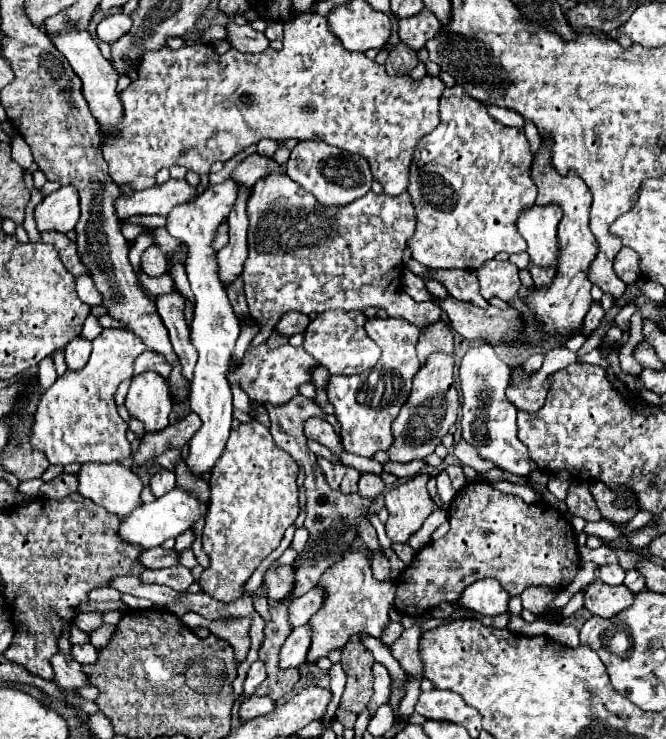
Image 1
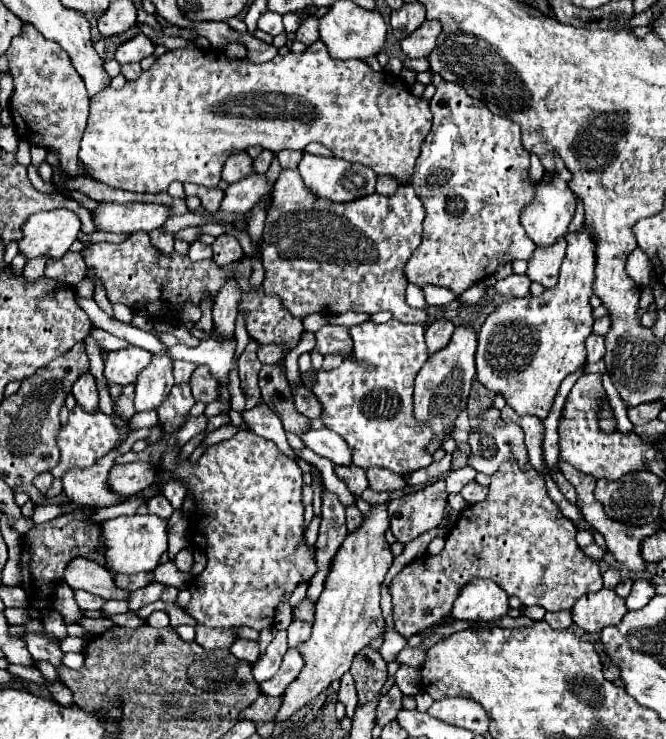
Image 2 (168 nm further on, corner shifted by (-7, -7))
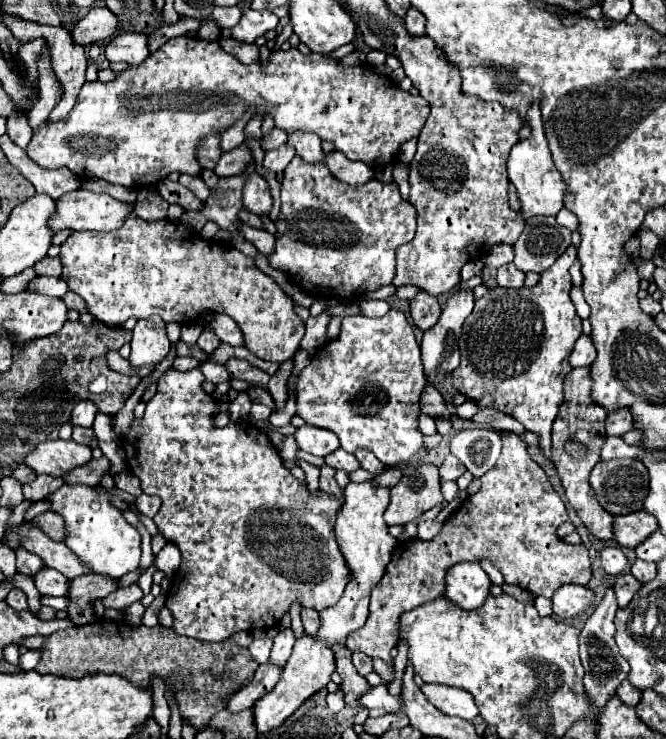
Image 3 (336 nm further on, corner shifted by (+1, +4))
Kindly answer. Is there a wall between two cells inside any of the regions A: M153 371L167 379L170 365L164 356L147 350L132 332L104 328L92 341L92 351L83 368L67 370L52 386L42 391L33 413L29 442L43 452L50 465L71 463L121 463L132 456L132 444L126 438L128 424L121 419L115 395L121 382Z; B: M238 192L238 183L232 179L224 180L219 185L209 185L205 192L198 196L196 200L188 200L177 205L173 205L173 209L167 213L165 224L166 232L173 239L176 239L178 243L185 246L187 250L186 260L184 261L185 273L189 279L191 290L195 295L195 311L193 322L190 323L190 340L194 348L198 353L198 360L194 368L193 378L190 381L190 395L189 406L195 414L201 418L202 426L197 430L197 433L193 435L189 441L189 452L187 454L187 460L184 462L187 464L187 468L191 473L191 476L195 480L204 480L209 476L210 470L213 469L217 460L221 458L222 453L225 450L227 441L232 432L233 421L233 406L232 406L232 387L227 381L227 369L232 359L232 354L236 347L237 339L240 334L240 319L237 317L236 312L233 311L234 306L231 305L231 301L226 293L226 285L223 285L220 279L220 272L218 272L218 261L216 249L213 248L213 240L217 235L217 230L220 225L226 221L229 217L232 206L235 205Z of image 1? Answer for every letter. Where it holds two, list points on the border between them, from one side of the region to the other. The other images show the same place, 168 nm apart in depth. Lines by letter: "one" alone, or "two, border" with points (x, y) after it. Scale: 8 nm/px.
A: two, border (147, 350), (144, 350), (133, 361), (133, 375)
B: one

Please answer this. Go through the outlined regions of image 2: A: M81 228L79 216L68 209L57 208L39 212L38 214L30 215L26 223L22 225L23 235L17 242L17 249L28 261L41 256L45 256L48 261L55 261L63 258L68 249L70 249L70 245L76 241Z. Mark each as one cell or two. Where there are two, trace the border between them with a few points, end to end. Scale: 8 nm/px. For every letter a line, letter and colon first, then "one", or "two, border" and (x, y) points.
A: one

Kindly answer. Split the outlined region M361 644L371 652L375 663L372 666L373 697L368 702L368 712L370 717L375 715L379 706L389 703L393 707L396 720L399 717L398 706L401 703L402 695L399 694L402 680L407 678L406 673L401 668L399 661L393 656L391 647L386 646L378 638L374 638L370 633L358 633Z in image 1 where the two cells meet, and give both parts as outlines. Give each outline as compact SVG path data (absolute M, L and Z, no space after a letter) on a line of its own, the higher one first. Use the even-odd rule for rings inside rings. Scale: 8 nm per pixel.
M358 633L361 638L361 644L371 652L373 659L387 668L392 679L391 697L389 698L389 705L393 707L396 720L399 717L398 706L401 703L402 695L399 694L402 680L407 678L406 673L401 668L399 661L393 656L391 647L386 646L378 638L374 638L370 633Z
M376 662L372 666L372 675L374 678L373 682L373 697L371 697L370 702L368 702L368 712L370 712L370 717L375 715L379 706L388 703L391 697L391 685L392 679L389 675L387 668L383 664Z

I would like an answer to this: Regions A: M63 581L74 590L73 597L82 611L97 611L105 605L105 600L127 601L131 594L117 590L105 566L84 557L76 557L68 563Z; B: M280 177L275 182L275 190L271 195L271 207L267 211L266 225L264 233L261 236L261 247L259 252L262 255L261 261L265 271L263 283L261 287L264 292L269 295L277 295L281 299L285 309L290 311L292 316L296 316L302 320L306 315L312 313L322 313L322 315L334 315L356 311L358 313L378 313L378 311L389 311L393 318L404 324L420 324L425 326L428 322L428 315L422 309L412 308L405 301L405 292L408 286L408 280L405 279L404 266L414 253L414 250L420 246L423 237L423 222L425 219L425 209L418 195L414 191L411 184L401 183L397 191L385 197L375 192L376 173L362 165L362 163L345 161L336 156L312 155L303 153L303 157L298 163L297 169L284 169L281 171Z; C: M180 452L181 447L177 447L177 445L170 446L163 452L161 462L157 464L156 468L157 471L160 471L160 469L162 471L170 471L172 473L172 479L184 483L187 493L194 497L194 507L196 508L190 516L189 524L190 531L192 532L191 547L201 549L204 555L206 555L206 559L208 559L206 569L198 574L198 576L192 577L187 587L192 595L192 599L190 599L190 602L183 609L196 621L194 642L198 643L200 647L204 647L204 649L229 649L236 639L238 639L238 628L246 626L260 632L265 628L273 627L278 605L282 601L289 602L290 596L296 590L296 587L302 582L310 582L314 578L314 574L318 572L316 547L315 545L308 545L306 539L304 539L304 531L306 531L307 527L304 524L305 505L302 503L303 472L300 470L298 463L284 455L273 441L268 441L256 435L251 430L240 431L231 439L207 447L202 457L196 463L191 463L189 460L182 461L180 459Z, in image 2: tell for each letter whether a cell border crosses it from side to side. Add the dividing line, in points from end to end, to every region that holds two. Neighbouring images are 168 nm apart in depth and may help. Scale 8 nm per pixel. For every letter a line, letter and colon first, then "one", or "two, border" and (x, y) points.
A: two, border (74, 590), (86, 590), (105, 599)
B: two, border (297, 169), (303, 182), (316, 195), (330, 200), (345, 202), (375, 192)
C: one

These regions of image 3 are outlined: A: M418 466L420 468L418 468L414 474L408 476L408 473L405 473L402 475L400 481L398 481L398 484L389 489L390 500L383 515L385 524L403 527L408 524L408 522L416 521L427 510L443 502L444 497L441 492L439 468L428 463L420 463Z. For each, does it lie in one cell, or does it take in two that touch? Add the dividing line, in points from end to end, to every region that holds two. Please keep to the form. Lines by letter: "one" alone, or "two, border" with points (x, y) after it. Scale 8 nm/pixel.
A: one

